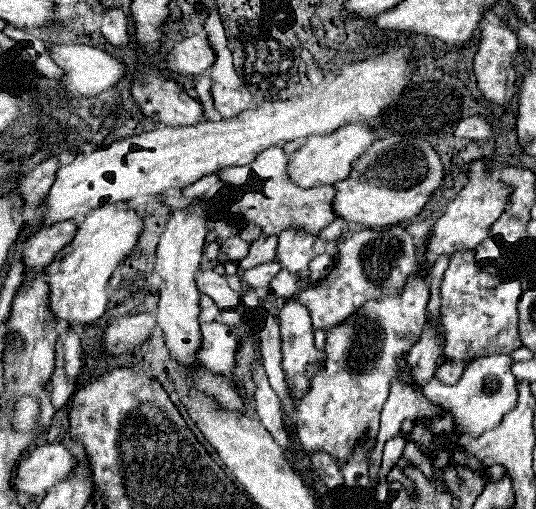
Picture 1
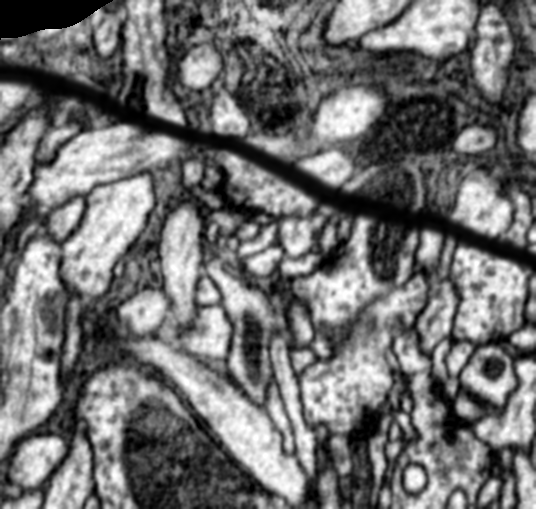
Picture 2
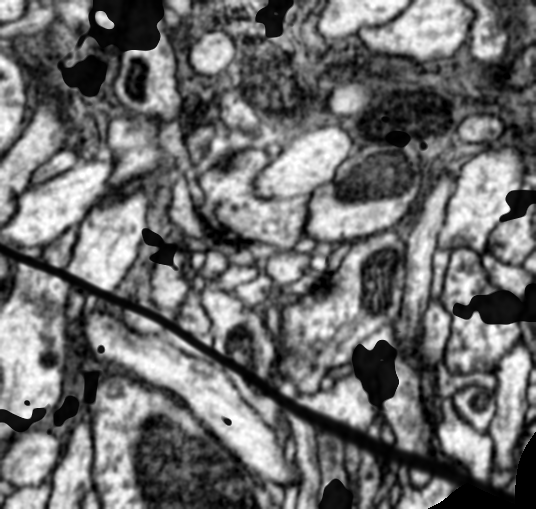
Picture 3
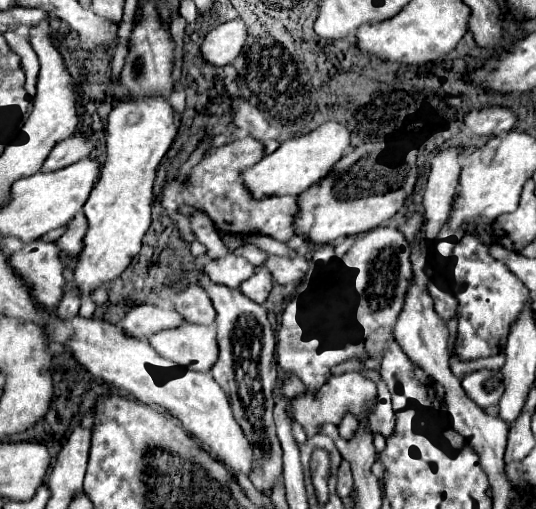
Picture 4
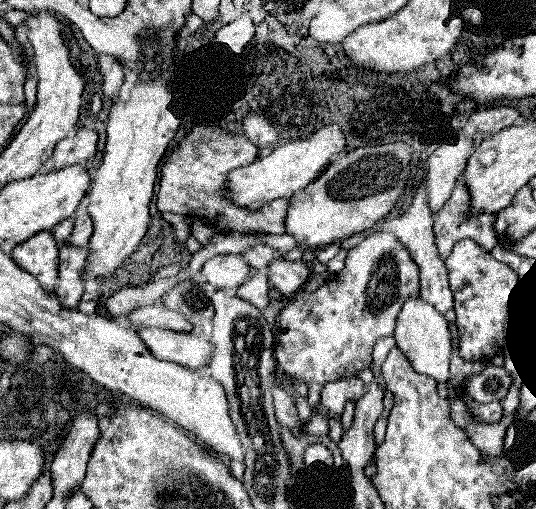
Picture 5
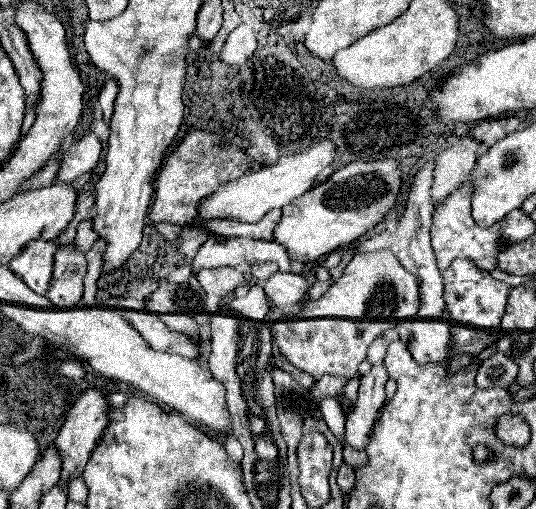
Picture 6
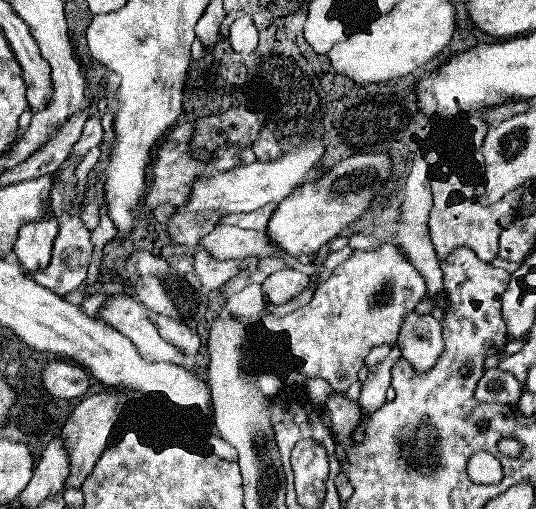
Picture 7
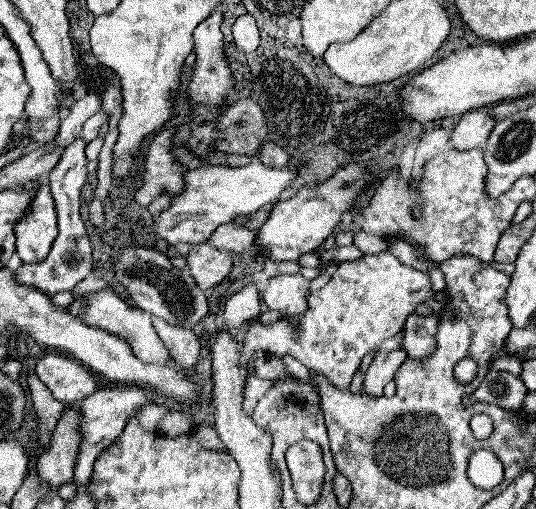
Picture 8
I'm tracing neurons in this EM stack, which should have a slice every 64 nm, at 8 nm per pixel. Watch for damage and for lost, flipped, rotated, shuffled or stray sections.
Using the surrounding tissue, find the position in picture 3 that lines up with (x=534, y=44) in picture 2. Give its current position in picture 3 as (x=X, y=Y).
(x=533, y=44)

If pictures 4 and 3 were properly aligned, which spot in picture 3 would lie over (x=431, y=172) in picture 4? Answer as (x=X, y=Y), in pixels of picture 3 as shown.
(x=428, y=178)

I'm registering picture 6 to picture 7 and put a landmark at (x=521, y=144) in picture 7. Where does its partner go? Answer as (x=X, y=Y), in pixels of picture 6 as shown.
(x=519, y=160)

